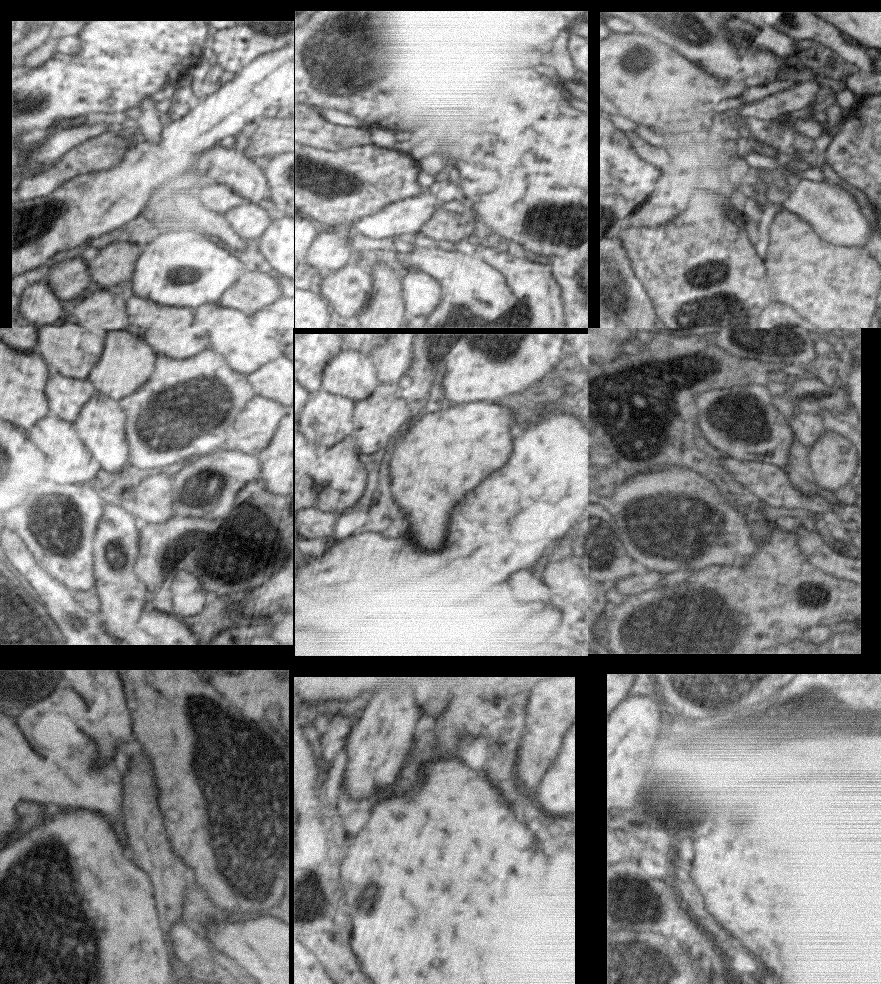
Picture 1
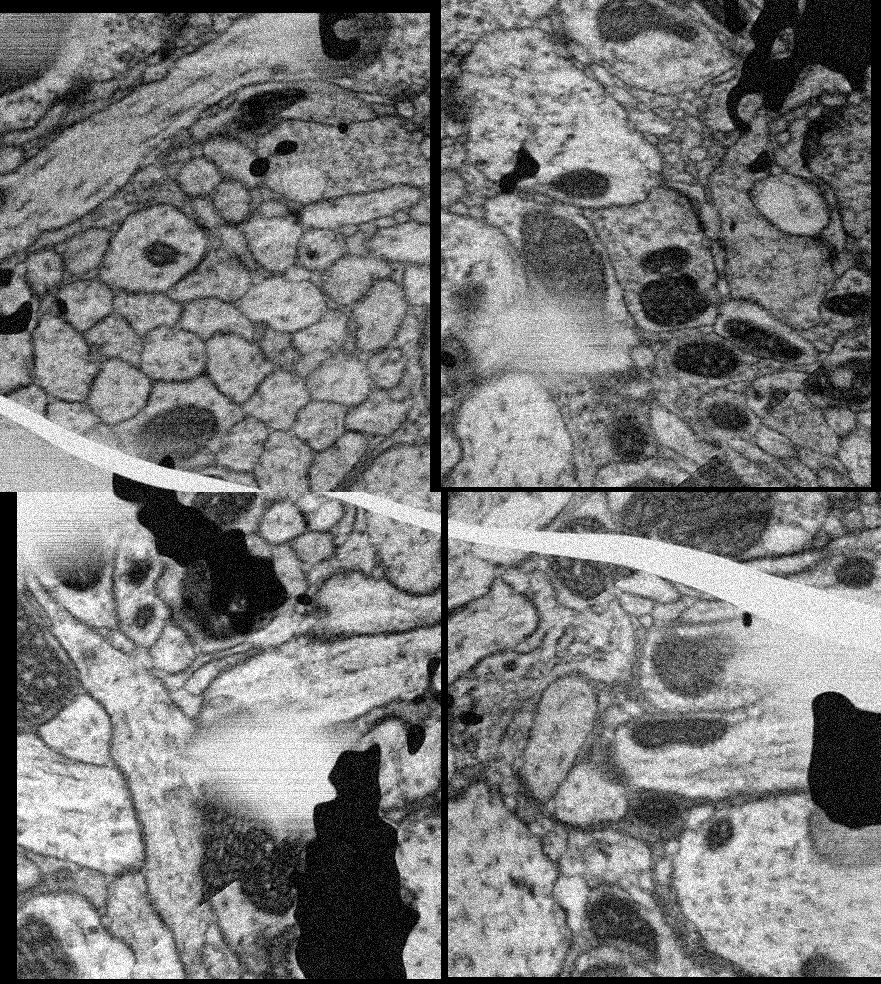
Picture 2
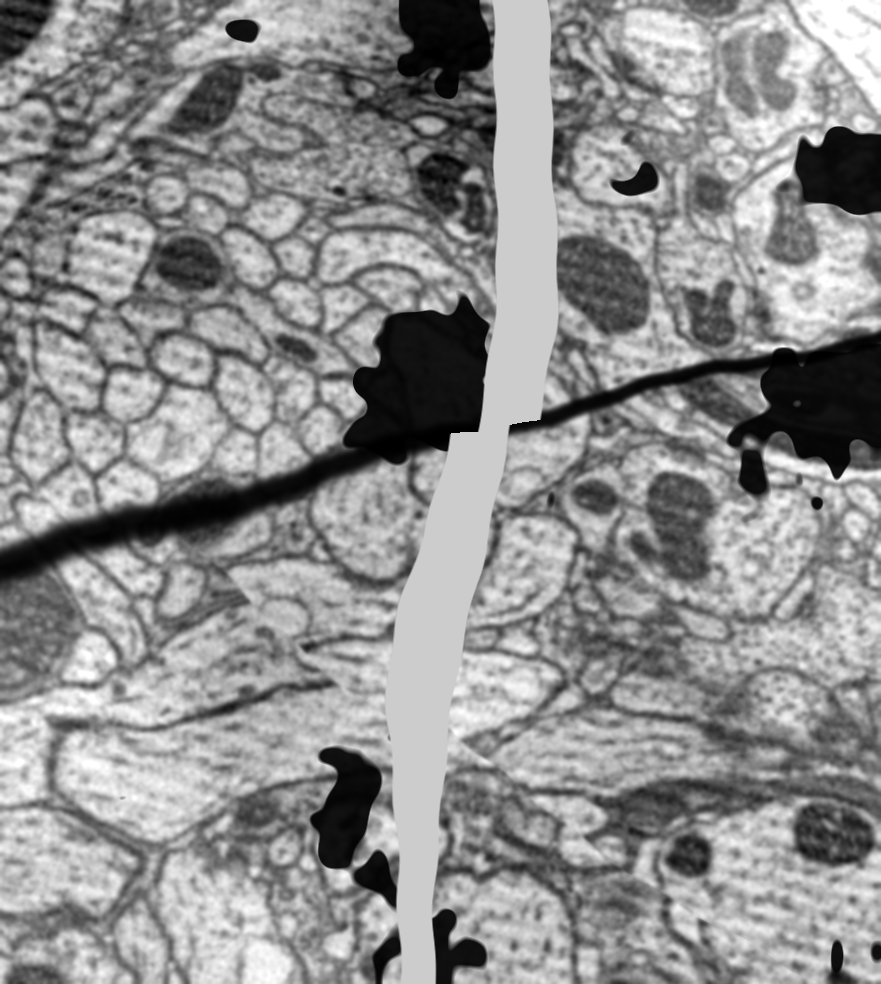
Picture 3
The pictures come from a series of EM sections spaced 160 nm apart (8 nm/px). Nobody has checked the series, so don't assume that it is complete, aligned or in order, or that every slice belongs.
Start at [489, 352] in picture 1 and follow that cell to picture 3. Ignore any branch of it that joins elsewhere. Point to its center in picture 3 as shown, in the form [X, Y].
[346, 251]

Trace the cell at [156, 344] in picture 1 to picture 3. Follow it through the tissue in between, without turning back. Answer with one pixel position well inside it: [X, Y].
[183, 357]

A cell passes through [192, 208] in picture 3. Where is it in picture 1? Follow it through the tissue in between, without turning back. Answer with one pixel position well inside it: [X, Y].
[251, 221]

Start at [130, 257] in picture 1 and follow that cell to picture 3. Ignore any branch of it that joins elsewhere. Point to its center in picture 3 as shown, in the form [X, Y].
[49, 255]

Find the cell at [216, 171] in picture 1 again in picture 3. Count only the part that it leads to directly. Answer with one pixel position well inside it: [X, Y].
[232, 186]

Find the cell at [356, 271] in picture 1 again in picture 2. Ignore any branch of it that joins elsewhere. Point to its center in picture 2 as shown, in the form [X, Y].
[349, 279]

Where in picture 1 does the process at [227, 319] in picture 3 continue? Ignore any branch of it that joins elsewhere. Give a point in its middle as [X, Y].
[221, 324]

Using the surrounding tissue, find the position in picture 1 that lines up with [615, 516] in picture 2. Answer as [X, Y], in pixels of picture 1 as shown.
[616, 508]

